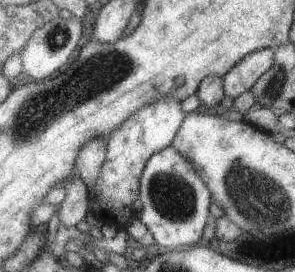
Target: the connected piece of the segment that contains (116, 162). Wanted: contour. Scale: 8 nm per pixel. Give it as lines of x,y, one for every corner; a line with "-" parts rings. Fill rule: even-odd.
163,96
137,109
117,129
110,132
106,141
102,175
90,193
90,210
101,223
114,225
118,230
122,226
127,227
135,218
131,207
139,196
141,176
146,163
151,155
171,146
184,115
179,100

